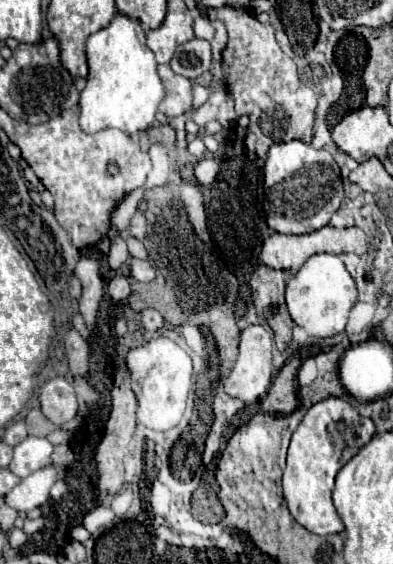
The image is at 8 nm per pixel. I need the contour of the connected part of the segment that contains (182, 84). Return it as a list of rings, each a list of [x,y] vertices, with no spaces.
[[[168,64],[158,66],[158,74],[160,74],[164,88],[166,88],[166,96],[160,102],[158,110],[162,114],[166,114],[168,118],[176,118],[176,116],[186,114],[192,106],[194,82],[184,76],[176,76]]]

